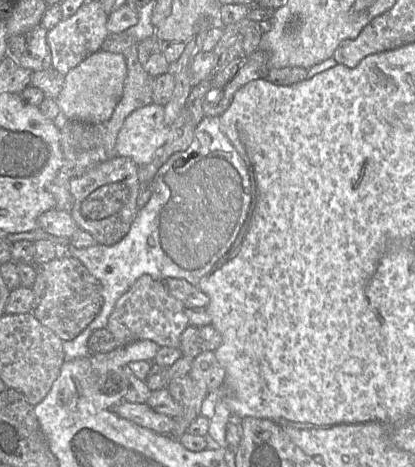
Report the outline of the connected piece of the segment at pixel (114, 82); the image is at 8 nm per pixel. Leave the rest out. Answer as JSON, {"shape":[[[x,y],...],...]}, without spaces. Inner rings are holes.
{"shape":[[[97,51],[65,75],[64,87],[56,99],[68,120],[98,124],[109,120],[123,94],[127,76],[125,57],[118,53]]]}

